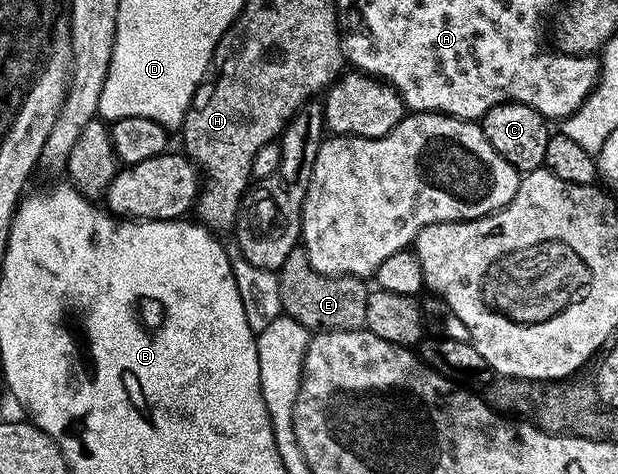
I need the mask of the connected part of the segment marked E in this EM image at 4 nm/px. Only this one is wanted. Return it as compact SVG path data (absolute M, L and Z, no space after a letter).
M296 248L285 256L285 264L281 264L278 277L280 282L282 313L288 318L297 320L312 332L320 330L361 330L366 327L365 304L369 286L362 278L328 278L326 274L317 272L313 264L309 264L307 253Z

